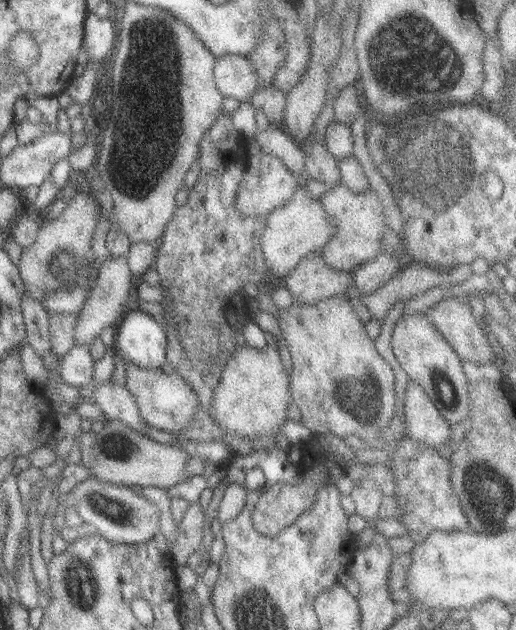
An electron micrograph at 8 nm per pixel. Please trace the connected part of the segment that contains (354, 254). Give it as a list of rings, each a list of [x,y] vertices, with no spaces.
[[[337,184],[323,191],[318,201],[335,223],[335,232],[319,250],[327,266],[351,274],[360,264],[380,252],[380,234],[385,226],[382,203],[369,186],[361,194],[353,194],[343,185]]]

